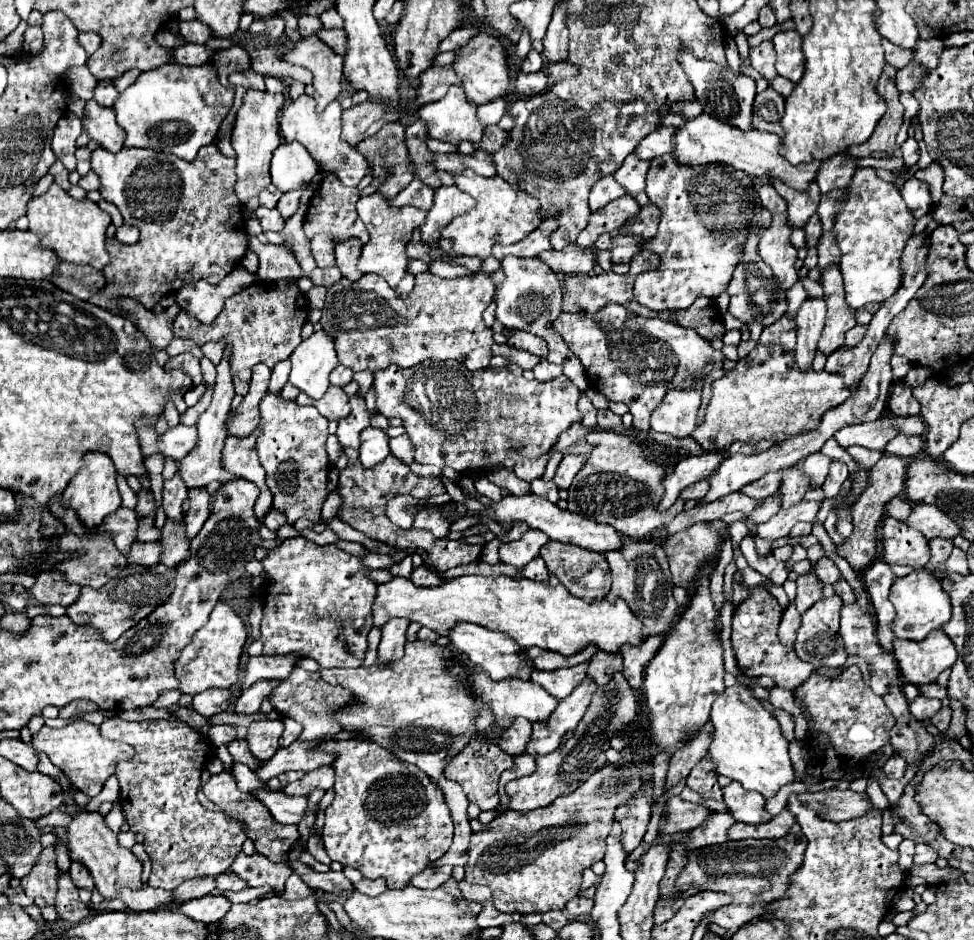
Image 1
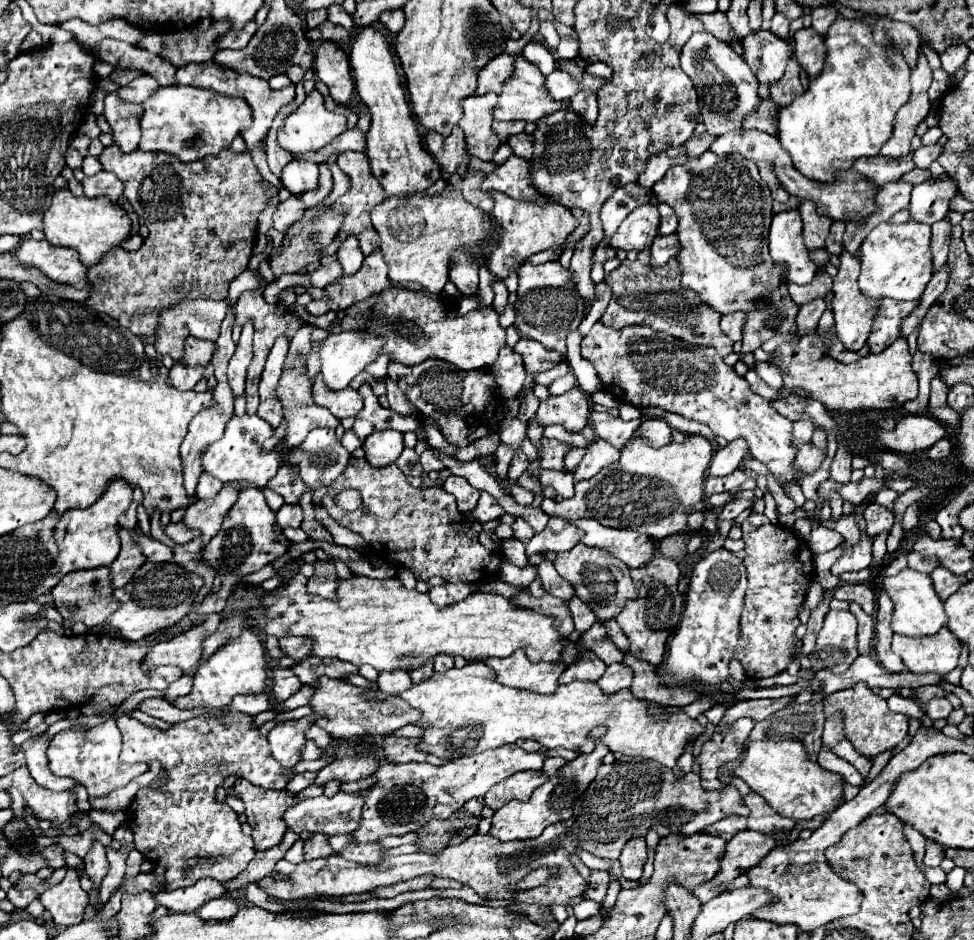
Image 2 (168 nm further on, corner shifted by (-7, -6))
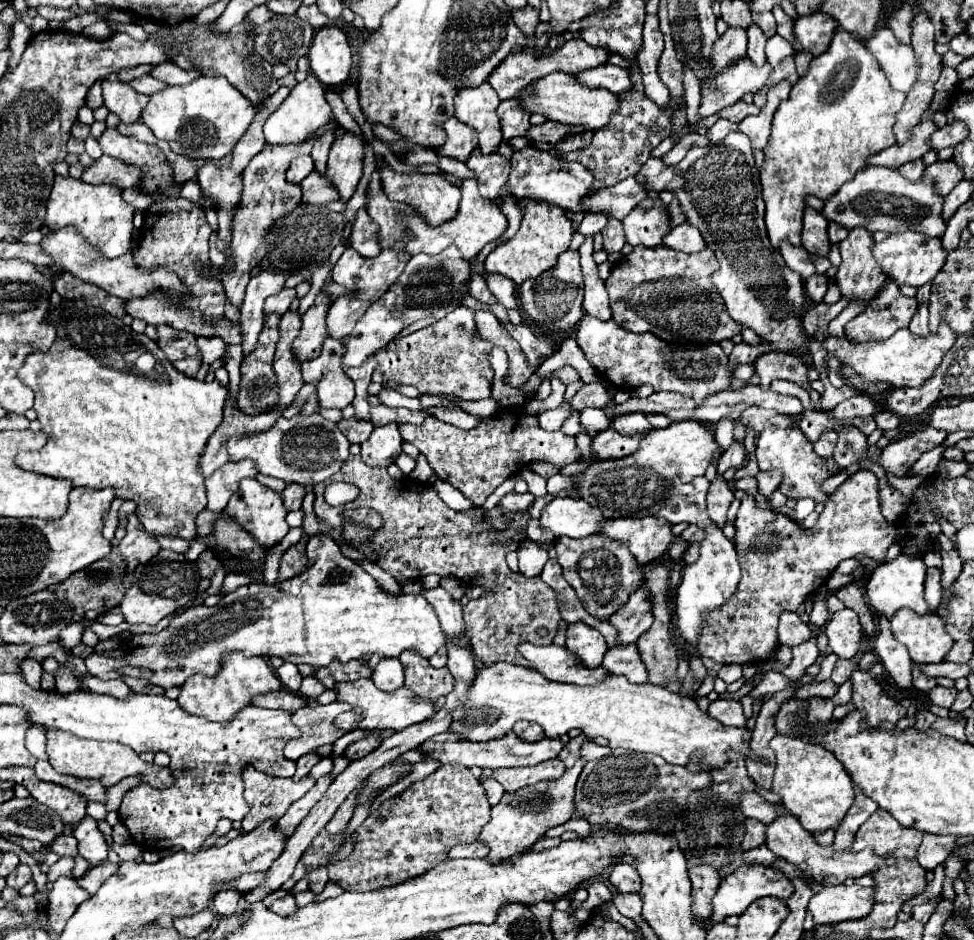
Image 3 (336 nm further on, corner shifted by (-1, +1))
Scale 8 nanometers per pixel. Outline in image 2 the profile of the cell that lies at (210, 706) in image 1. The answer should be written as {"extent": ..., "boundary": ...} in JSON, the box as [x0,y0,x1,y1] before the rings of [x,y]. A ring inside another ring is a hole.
{"extent":[228,692,272,716],"boundary":[[[266,692],[252,694],[252,696],[236,696],[228,708],[256,716],[256,714],[260,714],[264,710],[272,710],[272,700],[270,700],[270,696]]]}

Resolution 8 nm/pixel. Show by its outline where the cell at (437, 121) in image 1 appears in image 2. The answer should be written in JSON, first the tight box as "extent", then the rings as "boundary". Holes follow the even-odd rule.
{"extent":[460,94,500,162],"boundary":[[[484,94],[484,96],[468,96],[462,100],[464,116],[460,120],[460,128],[466,134],[466,144],[468,152],[480,160],[492,162],[500,138],[492,130],[492,120],[494,116],[490,110],[496,106],[496,94]]]}

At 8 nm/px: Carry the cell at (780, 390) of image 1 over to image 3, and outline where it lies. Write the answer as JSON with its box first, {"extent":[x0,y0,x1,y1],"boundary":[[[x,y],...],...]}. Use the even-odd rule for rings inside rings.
{"extent":[822,323,956,387],"boundary":[[[942,323],[938,333],[930,333],[926,339],[912,335],[908,329],[898,329],[890,339],[886,341],[866,341],[866,343],[850,343],[848,339],[826,339],[822,343],[824,349],[828,349],[830,355],[838,357],[844,367],[852,367],[858,377],[862,377],[868,383],[888,383],[890,387],[920,387],[928,375],[940,365],[946,351],[954,345],[956,335],[954,331]]]}

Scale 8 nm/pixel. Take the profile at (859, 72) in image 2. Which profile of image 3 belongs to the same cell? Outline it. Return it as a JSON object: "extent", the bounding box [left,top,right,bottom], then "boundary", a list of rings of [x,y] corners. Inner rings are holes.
{"extent":[762,29,906,251],"boundary":[[[836,29],[832,43],[826,53],[810,61],[810,69],[800,81],[792,87],[790,97],[780,103],[772,121],[770,143],[764,149],[764,167],[762,177],[762,195],[766,201],[766,229],[768,239],[776,251],[780,243],[788,241],[794,247],[800,247],[802,231],[802,213],[804,213],[804,195],[822,193],[822,199],[828,199],[838,187],[854,177],[860,167],[866,167],[866,157],[882,151],[884,147],[894,145],[892,125],[896,123],[896,113],[902,109],[906,93],[894,91],[880,69],[876,57],[866,49],[862,39],[856,39],[848,31]]]}

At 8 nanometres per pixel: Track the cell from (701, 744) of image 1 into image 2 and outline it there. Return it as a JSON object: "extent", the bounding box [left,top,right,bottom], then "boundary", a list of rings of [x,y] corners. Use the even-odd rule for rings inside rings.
{"extent":[720,696,794,724],"boundary":[[[784,696],[784,698],[776,698],[776,700],[744,700],[744,702],[736,702],[734,706],[728,708],[726,716],[722,718],[720,724],[734,724],[736,718],[742,716],[750,716],[754,722],[760,722],[764,718],[768,718],[772,712],[786,708],[790,702],[794,700],[794,696]]]}

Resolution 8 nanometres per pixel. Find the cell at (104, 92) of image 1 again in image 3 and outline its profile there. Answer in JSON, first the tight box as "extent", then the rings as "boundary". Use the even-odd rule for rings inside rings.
{"extent":[128,75,166,95],"boundary":[[[150,75],[136,77],[136,79],[132,79],[128,85],[130,85],[134,91],[138,91],[138,93],[144,93],[144,95],[152,95],[154,91],[160,91],[160,89],[164,89],[164,87],[166,87],[164,83],[160,83],[158,79],[152,79]]]}

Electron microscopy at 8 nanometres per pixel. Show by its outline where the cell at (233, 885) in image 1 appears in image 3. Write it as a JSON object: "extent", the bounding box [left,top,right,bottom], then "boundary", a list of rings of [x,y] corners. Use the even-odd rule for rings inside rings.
{"extent":[270,895,296,915],"boundary":[[[286,895],[284,899],[272,901],[270,909],[272,909],[274,913],[278,913],[278,915],[292,915],[292,911],[296,911],[296,901],[294,901],[292,895]]]}

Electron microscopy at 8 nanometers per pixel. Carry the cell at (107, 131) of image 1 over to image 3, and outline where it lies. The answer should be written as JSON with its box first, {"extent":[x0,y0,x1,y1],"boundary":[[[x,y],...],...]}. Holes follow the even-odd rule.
{"extent":[102,75,148,125],"boundary":[[[110,75],[106,81],[102,81],[102,95],[108,111],[116,113],[126,125],[136,123],[140,119],[140,111],[148,103],[148,95],[132,91],[126,83],[120,83],[116,75]]]}

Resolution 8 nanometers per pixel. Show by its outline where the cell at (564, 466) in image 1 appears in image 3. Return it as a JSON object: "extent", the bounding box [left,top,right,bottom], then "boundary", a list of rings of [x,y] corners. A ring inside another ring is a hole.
{"extent":[592,427,642,461],"boundary":[[[612,427],[606,431],[600,431],[594,439],[592,439],[592,449],[598,461],[606,461],[606,459],[620,459],[626,455],[632,455],[640,443],[642,435],[636,437],[624,437],[620,433],[616,433]]]}

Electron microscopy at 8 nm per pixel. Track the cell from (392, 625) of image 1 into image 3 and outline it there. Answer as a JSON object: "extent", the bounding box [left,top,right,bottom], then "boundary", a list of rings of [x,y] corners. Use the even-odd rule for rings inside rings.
{"extent":[372,659,404,693],"boundary":[[[382,659],[372,673],[372,681],[380,691],[392,693],[404,687],[404,667],[398,659]]]}

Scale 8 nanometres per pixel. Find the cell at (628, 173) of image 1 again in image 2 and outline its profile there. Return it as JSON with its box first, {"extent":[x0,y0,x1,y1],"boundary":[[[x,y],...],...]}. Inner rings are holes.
{"extent":[638,148,688,188],"boundary":[[[670,148],[666,152],[662,152],[662,154],[656,154],[656,156],[652,156],[648,160],[646,170],[638,178],[638,184],[646,186],[646,188],[652,188],[654,182],[658,182],[666,174],[668,168],[672,168],[676,164],[684,164],[686,160],[688,160],[688,154],[682,148]]]}

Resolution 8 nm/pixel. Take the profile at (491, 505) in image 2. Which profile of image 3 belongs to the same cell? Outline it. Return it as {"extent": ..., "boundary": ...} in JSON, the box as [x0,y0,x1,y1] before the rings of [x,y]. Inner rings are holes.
{"extent":[498,493,534,511],"boundary":[[[508,493],[508,495],[504,495],[502,499],[500,499],[500,503],[498,503],[498,507],[502,507],[502,509],[506,509],[506,511],[524,511],[524,509],[528,509],[528,505],[534,501],[534,497],[530,495],[530,493],[524,493],[524,495],[518,495],[518,493]]]}

